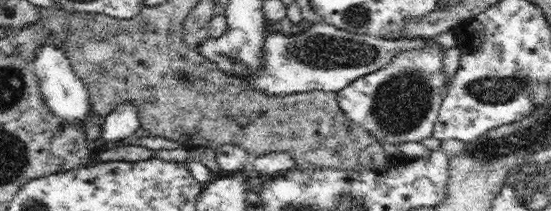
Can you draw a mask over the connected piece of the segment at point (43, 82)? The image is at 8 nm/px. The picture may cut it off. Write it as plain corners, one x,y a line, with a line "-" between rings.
43,44
37,48
31,65
41,90
41,96
51,112
69,125
82,125
85,129
85,117
93,115
90,108
90,93
83,80
79,79
71,68
71,62
65,55
65,51
55,48
53,44

